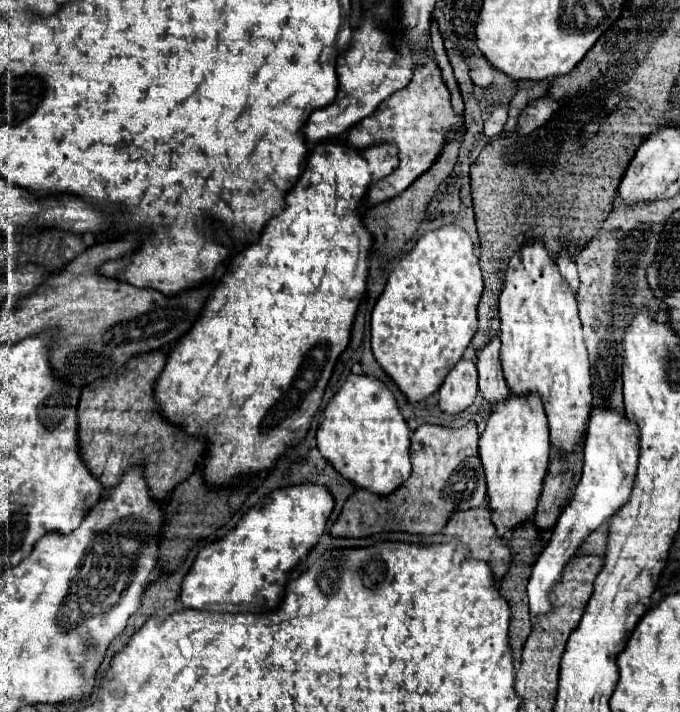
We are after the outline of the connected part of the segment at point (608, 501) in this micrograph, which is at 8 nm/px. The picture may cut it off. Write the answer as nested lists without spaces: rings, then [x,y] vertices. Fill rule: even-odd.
[[[611,407],[593,409],[587,437],[585,437],[585,461],[583,461],[583,475],[581,475],[579,487],[571,503],[561,513],[547,547],[539,555],[537,563],[533,565],[533,573],[527,585],[529,607],[533,615],[547,613],[551,609],[549,589],[559,581],[563,567],[575,555],[583,539],[587,539],[587,535],[593,529],[605,523],[629,499],[635,473],[637,473],[637,455],[639,455],[639,447],[637,447],[635,423],[631,423],[627,415],[611,411]]]

